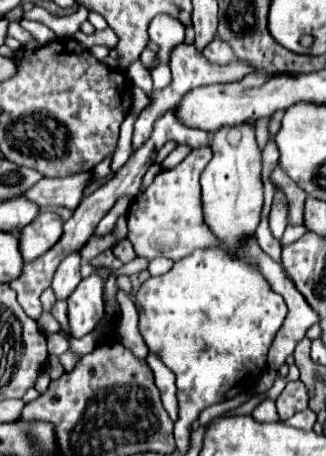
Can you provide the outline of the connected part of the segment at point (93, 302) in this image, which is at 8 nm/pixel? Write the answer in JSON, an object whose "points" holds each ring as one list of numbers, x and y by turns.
{"points":[[97,275,83,279,67,299,69,309,69,335,83,337,91,333,103,317,103,283]]}

